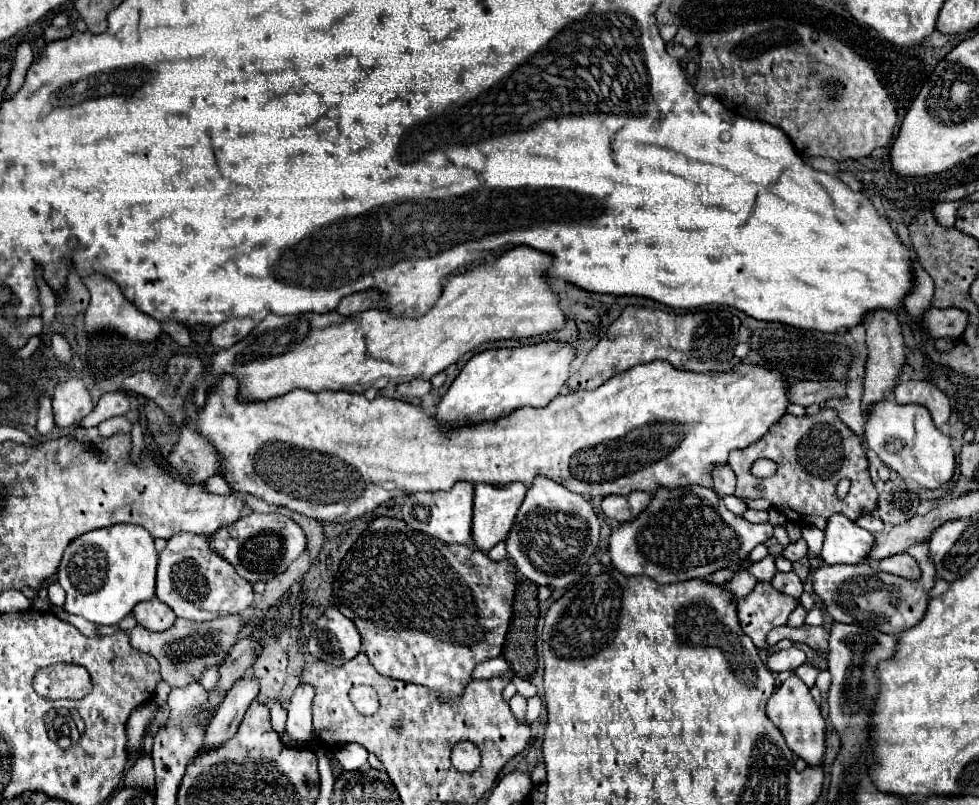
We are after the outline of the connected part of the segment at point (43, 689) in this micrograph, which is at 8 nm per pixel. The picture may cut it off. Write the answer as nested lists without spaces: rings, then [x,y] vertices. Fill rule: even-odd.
[[[56,663],[40,669],[32,685],[44,699],[82,699],[92,689],[88,671],[70,663]]]

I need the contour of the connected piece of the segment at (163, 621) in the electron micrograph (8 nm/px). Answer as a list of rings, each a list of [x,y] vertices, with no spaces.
[[[156,597],[150,599],[150,601],[138,603],[132,609],[132,615],[148,631],[166,631],[176,619],[174,611],[168,605],[164,605],[160,599],[156,599]]]

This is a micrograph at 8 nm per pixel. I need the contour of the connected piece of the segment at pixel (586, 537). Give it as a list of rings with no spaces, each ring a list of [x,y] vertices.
[[[536,477],[516,515],[516,523],[506,539],[506,549],[510,559],[526,579],[534,581],[536,585],[564,589],[580,581],[582,575],[588,571],[590,559],[598,547],[598,541],[600,541],[600,523],[592,505],[582,495],[566,491],[566,487],[558,485],[556,481],[550,481],[546,477]]]

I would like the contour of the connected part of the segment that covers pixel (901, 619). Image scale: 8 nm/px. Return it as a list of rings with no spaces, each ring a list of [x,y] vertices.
[[[920,543],[908,549],[920,567],[918,579],[906,579],[880,571],[870,563],[858,565],[822,565],[810,571],[812,589],[826,607],[826,611],[840,623],[852,623],[868,629],[876,629],[888,635],[900,635],[902,631],[920,623],[928,607],[928,591],[934,587],[936,569],[932,567],[928,543]]]

